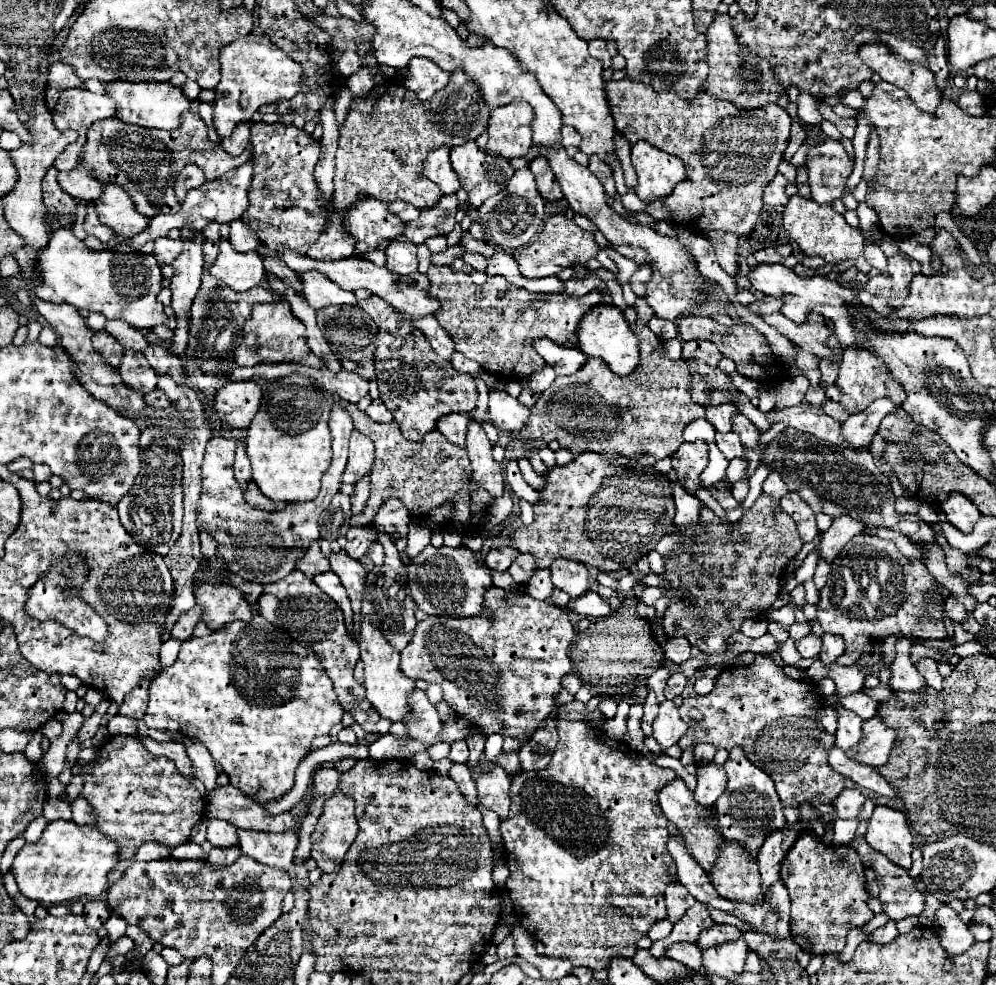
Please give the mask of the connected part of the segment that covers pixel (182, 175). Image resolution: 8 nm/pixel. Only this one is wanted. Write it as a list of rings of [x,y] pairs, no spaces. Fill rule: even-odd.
[[[184,165],[184,169],[178,173],[176,183],[174,183],[176,199],[182,203],[184,197],[186,197],[186,193],[188,193],[190,189],[200,187],[204,181],[206,181],[204,171],[202,171],[198,165]]]

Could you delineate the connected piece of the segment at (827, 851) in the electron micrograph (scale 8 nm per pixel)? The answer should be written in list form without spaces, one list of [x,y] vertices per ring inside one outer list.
[[[812,831],[800,833],[782,861],[780,877],[792,901],[792,939],[808,953],[840,953],[848,931],[874,917],[868,907],[870,893],[866,891],[862,861],[848,845],[826,845]]]

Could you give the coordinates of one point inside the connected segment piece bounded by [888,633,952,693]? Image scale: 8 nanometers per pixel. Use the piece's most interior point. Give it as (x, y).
(904, 677)

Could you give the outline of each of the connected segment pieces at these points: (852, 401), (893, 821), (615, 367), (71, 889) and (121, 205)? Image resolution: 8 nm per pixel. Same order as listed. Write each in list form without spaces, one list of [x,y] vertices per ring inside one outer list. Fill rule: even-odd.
[[[856,347],[844,349],[844,361],[842,361],[840,373],[838,373],[838,387],[842,391],[840,403],[844,405],[844,409],[850,415],[864,411],[872,401],[876,401],[880,397],[890,397],[896,405],[902,405],[906,399],[902,385],[890,377],[884,363],[880,359],[876,359],[872,353],[868,353],[866,349],[856,349]]]
[[[876,805],[872,817],[868,819],[866,843],[874,851],[894,861],[894,865],[900,865],[904,869],[912,867],[912,833],[904,813],[886,805]]]
[[[600,303],[594,309],[590,309],[590,313],[586,313],[586,317],[582,317],[582,325],[578,325],[578,349],[586,355],[586,357],[596,357],[602,359],[610,371],[618,373],[618,375],[630,375],[634,371],[634,367],[638,365],[638,337],[630,331],[630,323],[624,319],[622,311],[614,305],[606,305]]]
[[[52,821],[46,825],[40,841],[24,845],[14,863],[12,873],[20,891],[40,903],[64,903],[80,897],[96,899],[108,889],[108,873],[116,869],[120,857],[116,841],[90,825],[76,825],[74,821]]]
[[[104,185],[102,195],[94,201],[102,225],[110,227],[120,237],[134,237],[146,229],[148,217],[140,215],[130,195],[118,185]]]

